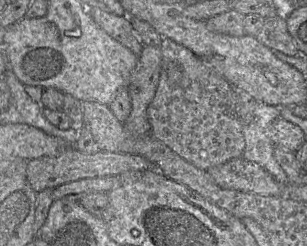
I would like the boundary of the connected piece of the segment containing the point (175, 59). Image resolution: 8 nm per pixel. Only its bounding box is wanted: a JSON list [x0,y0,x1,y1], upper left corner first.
[148,38,245,171]

